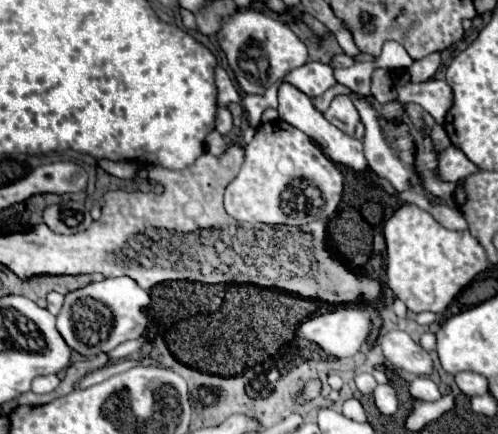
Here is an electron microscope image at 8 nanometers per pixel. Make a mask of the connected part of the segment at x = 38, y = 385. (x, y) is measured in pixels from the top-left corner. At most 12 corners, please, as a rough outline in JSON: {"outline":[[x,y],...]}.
{"outline":[[57,375],[33,379],[33,393],[51,393],[59,385]]}

